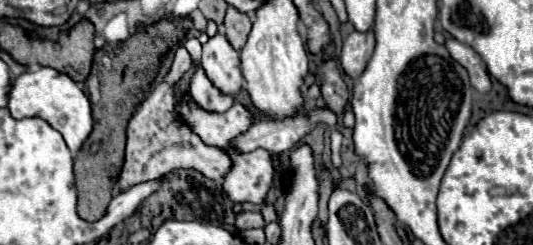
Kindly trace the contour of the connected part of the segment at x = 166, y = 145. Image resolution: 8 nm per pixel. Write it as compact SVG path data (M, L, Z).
M181 45L175 53L175 61L169 69L169 73L159 81L159 85L153 89L153 93L143 101L139 111L131 117L127 127L127 149L125 149L125 165L121 169L117 187L119 191L125 191L129 185L157 179L161 175L167 175L179 167L183 169L197 169L209 179L223 179L233 165L233 161L227 157L225 151L217 147L209 147L201 143L199 135L189 131L185 123L181 123L181 115L177 115L177 99L175 99L175 85L179 79L191 69L191 57L187 49Z

